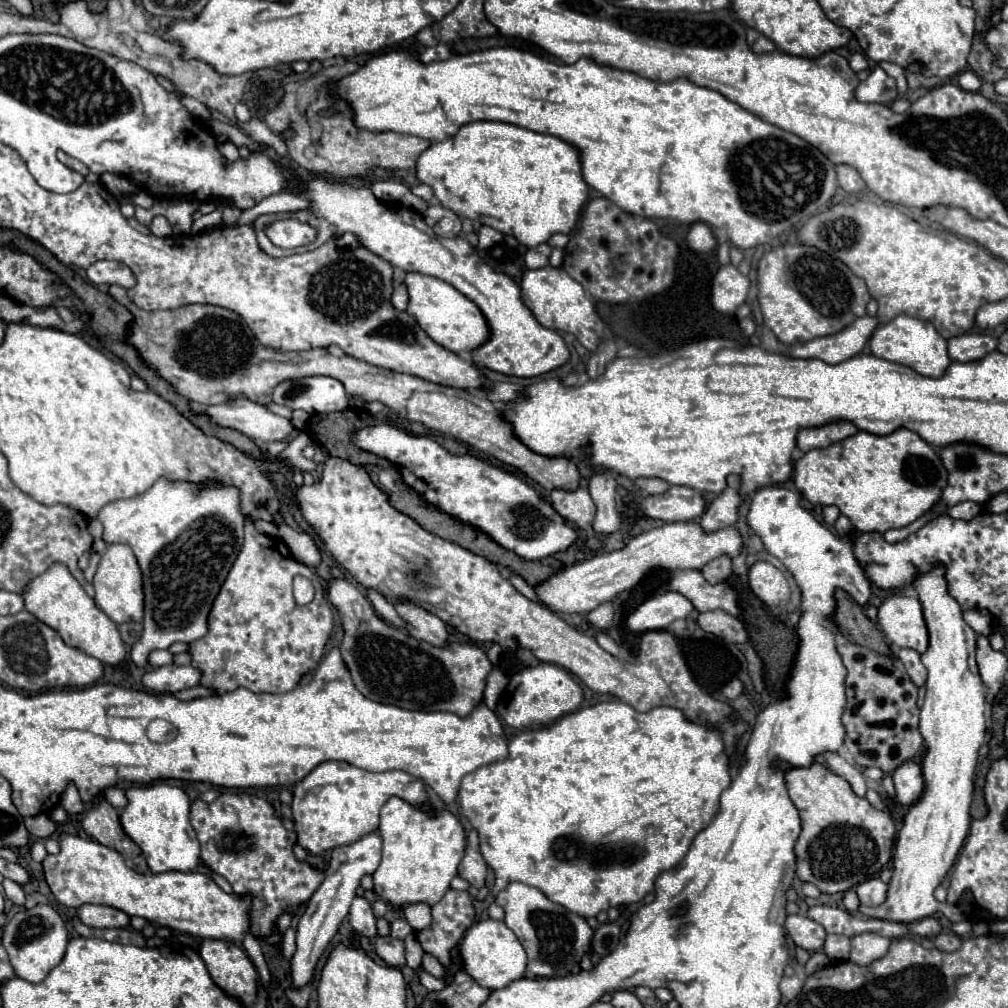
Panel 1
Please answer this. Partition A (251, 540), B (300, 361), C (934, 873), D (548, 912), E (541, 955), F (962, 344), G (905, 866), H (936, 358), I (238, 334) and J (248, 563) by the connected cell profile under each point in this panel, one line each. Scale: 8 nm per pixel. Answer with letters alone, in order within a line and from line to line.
A J
B I
C G
D E
F
H

